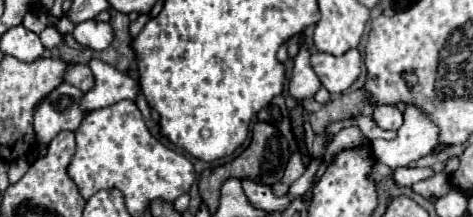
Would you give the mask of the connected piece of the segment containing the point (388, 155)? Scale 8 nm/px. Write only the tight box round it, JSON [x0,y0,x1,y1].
[372,106,438,170]

